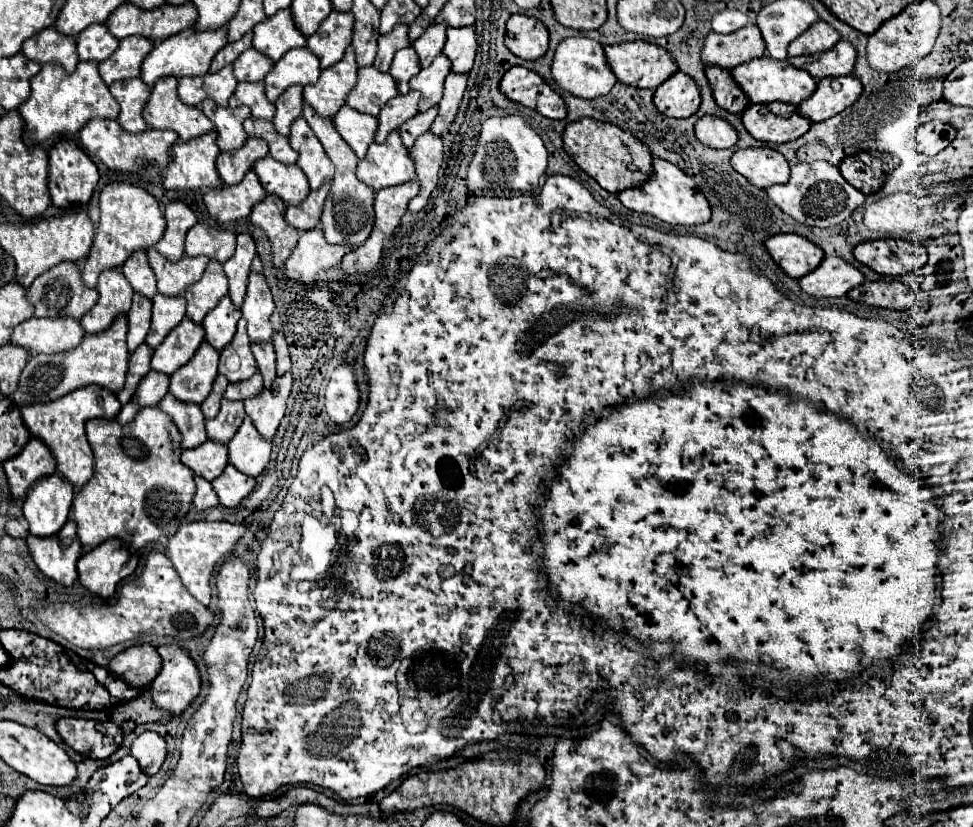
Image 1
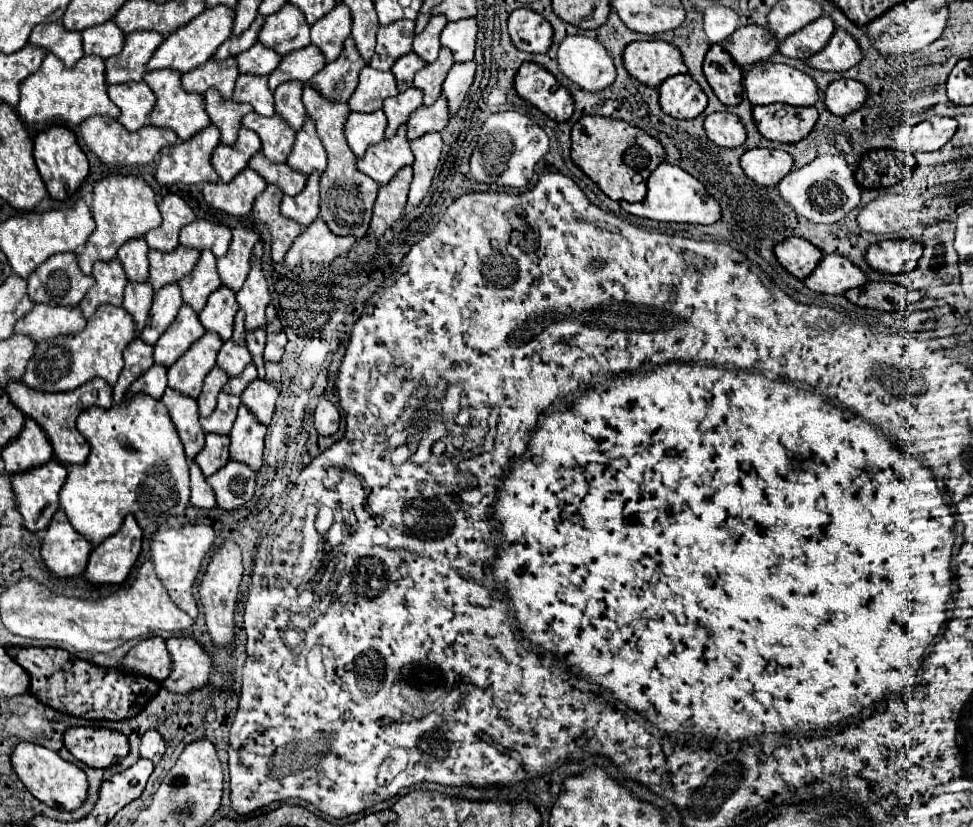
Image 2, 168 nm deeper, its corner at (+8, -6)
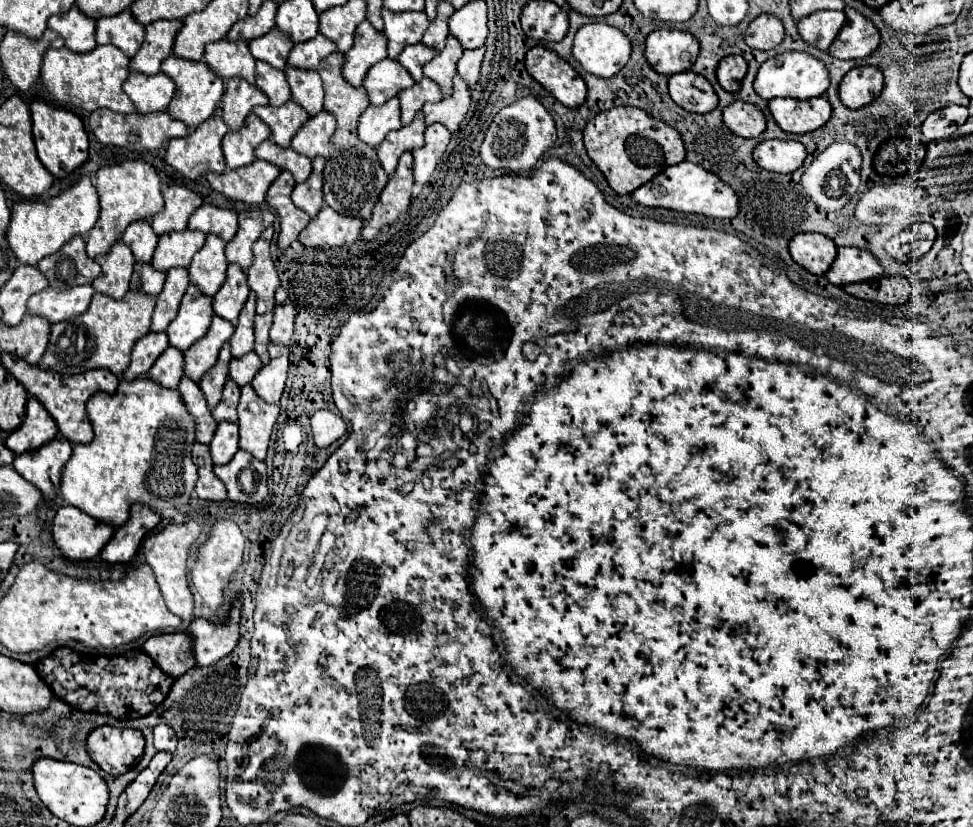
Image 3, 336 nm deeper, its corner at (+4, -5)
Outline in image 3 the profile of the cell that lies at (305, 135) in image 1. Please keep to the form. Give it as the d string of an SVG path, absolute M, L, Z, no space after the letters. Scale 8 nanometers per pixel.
M322 111L316 117L310 117L300 131L296 133L296 137L292 139L292 149L308 159L314 157L330 157L330 137L336 131L336 119L332 115L328 115L326 111Z

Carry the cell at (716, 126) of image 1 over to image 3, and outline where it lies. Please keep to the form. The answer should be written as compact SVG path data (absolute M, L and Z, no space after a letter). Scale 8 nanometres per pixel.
M734 101L732 105L728 105L722 113L722 121L732 133L744 139L758 137L766 127L766 119L760 109L744 101Z

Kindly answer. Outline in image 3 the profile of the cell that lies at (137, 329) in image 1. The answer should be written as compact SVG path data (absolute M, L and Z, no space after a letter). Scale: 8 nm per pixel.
M136 263L134 273L132 273L132 281L130 281L130 291L158 297L162 287L164 287L164 279L166 279L166 275L152 269L152 265Z

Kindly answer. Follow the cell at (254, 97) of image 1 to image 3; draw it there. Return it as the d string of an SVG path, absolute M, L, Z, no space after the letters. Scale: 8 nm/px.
M256 61L256 89L260 89L268 99L272 107L284 105L284 101L290 101L290 89L284 71L272 69L272 65L264 65L262 61Z

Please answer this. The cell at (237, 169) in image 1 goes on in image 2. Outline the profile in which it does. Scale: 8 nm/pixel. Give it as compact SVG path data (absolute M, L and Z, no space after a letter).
M242 128L238 132L238 140L232 146L218 144L212 154L212 166L224 182L230 182L238 172L242 172L250 158L260 152L260 138L254 130Z

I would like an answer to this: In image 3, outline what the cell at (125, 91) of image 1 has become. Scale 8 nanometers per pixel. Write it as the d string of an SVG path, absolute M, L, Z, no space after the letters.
M130 73L124 83L124 93L136 105L136 111L140 115L148 115L168 109L168 103L174 95L174 85L170 77L164 77L164 73L156 75Z

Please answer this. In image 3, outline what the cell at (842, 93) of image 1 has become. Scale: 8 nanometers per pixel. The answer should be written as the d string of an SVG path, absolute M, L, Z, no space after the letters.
M856 67L846 73L840 83L840 101L848 109L860 109L882 93L884 77L876 67Z

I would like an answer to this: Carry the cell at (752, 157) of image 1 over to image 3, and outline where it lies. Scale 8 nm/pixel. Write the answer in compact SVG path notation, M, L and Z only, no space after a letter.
M770 139L762 141L754 149L756 165L772 173L794 173L802 165L804 157L804 147L798 141Z

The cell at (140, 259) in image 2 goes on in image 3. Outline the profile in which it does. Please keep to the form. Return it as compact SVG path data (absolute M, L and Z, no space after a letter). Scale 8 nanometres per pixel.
M136 221L136 225L130 225L124 231L122 241L132 249L134 259L138 263L150 263L152 253L158 245L158 237L152 233L152 227L148 221Z

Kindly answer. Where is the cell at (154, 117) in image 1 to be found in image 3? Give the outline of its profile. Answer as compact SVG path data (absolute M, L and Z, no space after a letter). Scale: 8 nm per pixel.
M168 57L162 65L160 65L160 71L168 77L172 77L174 85L176 85L176 93L170 101L170 107L168 107L168 115L178 119L178 121L184 121L188 125L188 129L196 129L200 123L204 123L206 119L210 119L216 111L216 107L220 105L220 99L222 99L222 93L224 93L224 83L222 79L218 79L210 69L208 65L204 65L202 61L184 61L180 57Z

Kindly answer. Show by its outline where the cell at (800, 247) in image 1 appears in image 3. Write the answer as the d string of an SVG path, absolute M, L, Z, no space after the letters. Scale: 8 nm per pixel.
M818 233L794 235L790 241L792 259L814 275L824 275L836 257L836 245Z

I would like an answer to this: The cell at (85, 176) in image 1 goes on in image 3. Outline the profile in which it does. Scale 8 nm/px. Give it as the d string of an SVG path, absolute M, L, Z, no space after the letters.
M32 101L30 111L32 111L32 123L34 123L32 133L38 149L38 159L56 179L68 177L74 169L78 169L82 163L88 161L88 135L76 113L50 107L44 101Z

